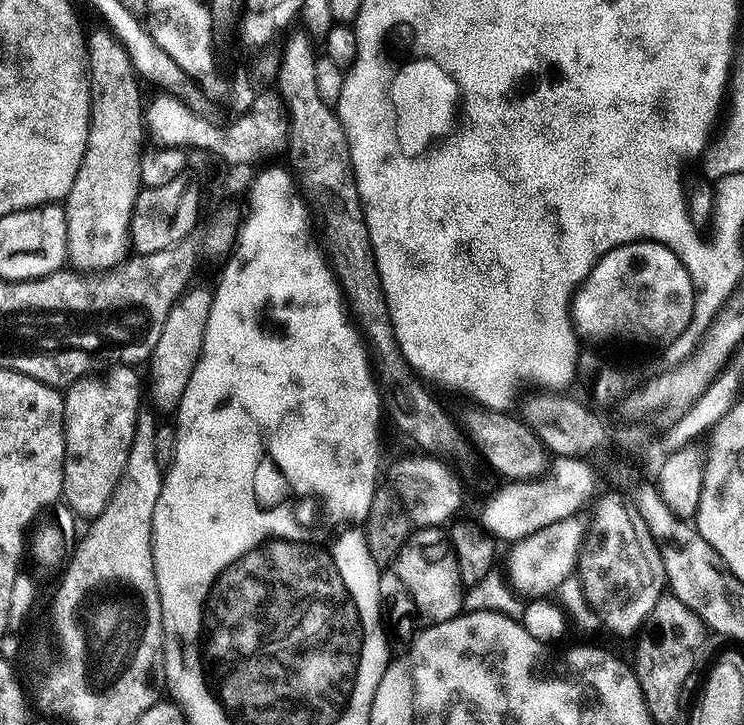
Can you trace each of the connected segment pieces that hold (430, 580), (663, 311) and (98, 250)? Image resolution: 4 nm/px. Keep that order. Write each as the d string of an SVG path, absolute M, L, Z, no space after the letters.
M417 527L409 535L392 563L381 571L380 599L391 631L405 638L460 615L466 604L466 586L458 574L458 558L449 533L443 527Z
M635 240L610 249L592 267L572 298L572 324L577 337L585 341L669 342L690 325L694 300L691 278L670 249L653 240Z
M102 30L93 36L91 33L86 43L92 85L90 130L78 178L74 178L62 207L66 214L67 263L81 274L97 274L123 264L130 252L132 211L142 187L140 158L146 138L146 100L140 97L141 81L120 41Z

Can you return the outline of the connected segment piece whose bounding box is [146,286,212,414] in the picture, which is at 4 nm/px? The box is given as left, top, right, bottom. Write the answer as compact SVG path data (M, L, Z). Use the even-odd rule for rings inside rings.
M189 287L188 291L172 305L170 314L162 326L162 334L158 334L158 346L154 346L152 355L147 361L148 380L146 376L146 396L152 399L151 407L157 413L175 413L182 402L182 394L186 394L186 382L190 382L190 374L194 374L194 366L200 357L202 342L206 334L206 322L210 318L210 306L212 305L212 292L209 289Z

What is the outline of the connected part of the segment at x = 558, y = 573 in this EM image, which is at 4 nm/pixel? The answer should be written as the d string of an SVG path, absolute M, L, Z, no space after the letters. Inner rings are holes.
M573 518L563 520L562 522L554 522L550 526L546 526L542 530L538 530L534 534L530 534L526 538L515 541L511 545L512 548L508 552L508 572L507 579L510 581L511 587L515 589L521 597L524 598L548 598L553 594L555 588L560 588L568 580L568 575L575 573L578 568L580 558L580 546L584 542L586 528L583 523L579 524L579 519Z

